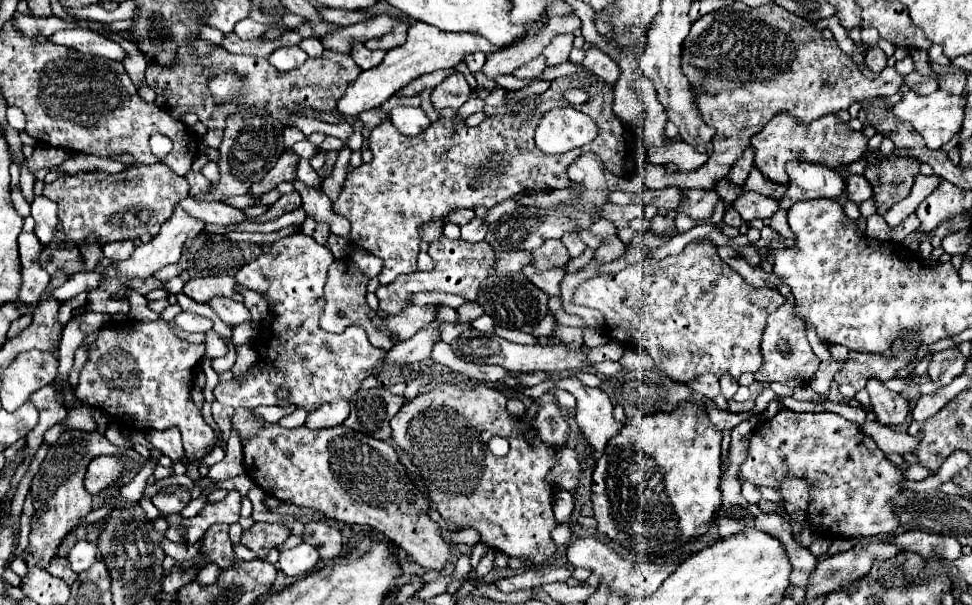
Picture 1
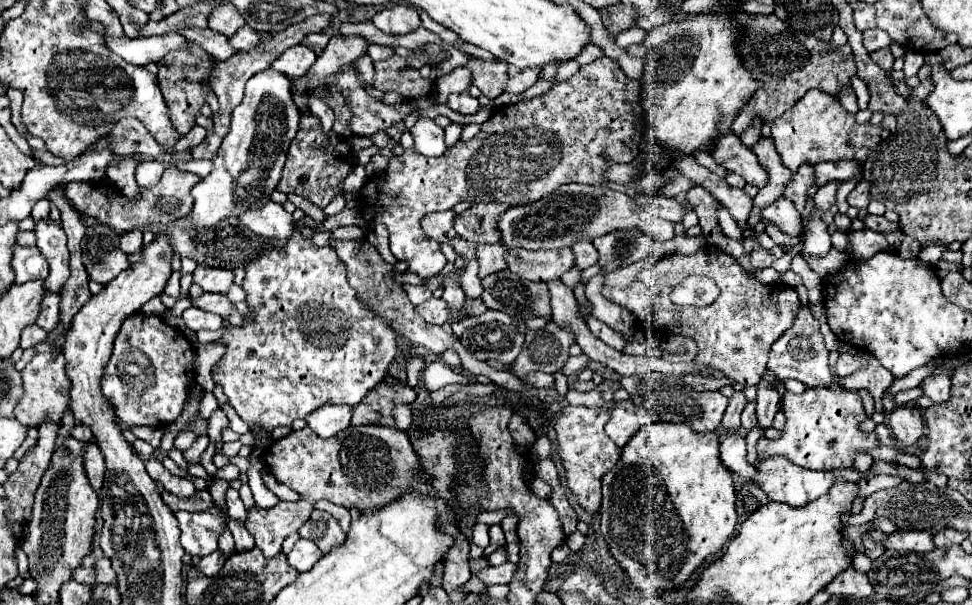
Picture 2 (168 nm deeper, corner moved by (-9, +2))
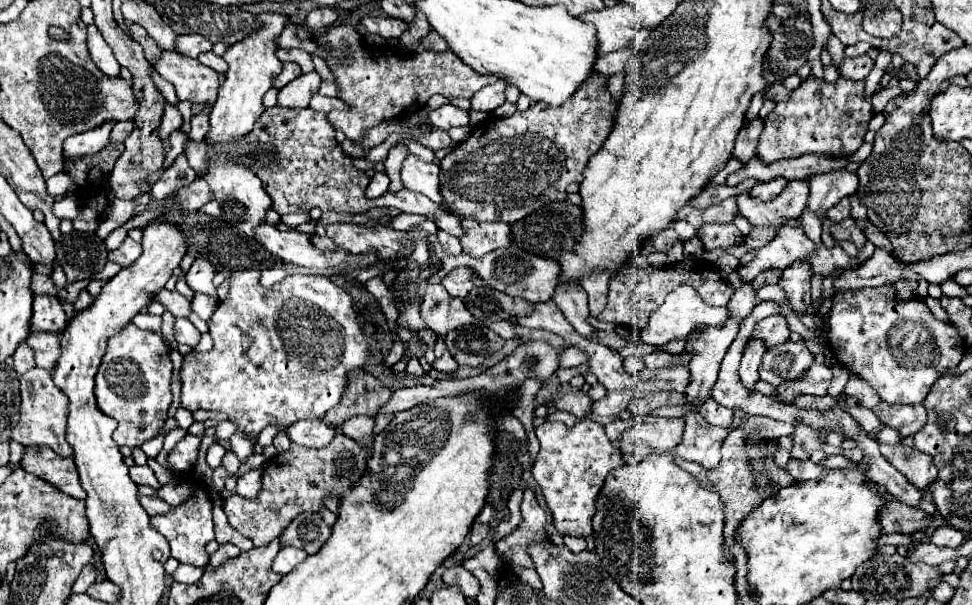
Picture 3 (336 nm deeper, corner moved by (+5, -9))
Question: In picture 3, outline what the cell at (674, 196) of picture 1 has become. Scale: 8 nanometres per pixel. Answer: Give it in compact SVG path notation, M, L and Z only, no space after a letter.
M715 222L703 224L703 226L697 230L697 236L701 238L705 250L729 248L729 246L739 244L735 238L745 238L745 236L735 228L735 224L715 224Z

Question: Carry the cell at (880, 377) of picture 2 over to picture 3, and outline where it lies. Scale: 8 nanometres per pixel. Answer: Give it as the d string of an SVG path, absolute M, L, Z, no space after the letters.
M803 340L785 342L777 348L769 348L763 354L759 374L771 386L783 386L787 382L795 382L803 378L803 374L811 368L813 354L807 350Z

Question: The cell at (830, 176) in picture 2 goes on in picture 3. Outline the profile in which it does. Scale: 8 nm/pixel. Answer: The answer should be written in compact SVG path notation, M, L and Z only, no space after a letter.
M793 180L787 184L781 196L773 202L763 202L753 198L749 192L735 196L739 212L753 224L753 226L783 226L785 218L797 218L805 208L805 194L809 186L805 180Z

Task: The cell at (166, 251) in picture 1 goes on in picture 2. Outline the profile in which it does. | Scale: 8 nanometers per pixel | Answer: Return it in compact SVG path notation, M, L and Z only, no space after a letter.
M271 67L265 69L265 71L255 73L247 81L245 97L231 113L231 129L229 129L227 137L223 139L217 155L213 157L213 171L203 181L199 181L191 191L191 195L195 197L191 217L193 217L193 225L197 229L211 227L217 221L221 221L225 217L231 217L231 215L239 217L243 211L263 207L263 203L269 201L269 195L275 191L275 187L281 179L281 169L283 169L285 159L287 159L289 143L291 143L291 139L295 137L295 133L299 129L299 109L291 99L289 87L291 87L289 77L275 71L275 69L271 69Z

